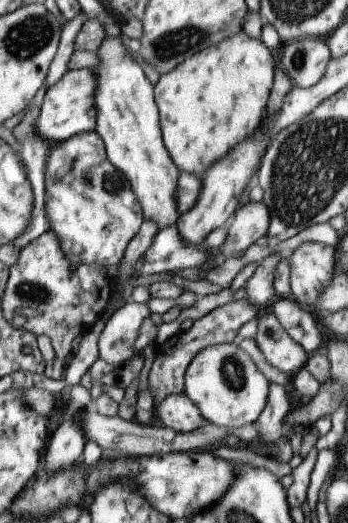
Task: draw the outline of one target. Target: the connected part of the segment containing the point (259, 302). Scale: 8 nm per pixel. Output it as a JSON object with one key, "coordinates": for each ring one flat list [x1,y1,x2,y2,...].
{"coordinates":[[276,255,264,259,262,263,258,264,258,268,245,284,245,299,256,310,262,309,276,294,274,287,275,270,281,259]]}

